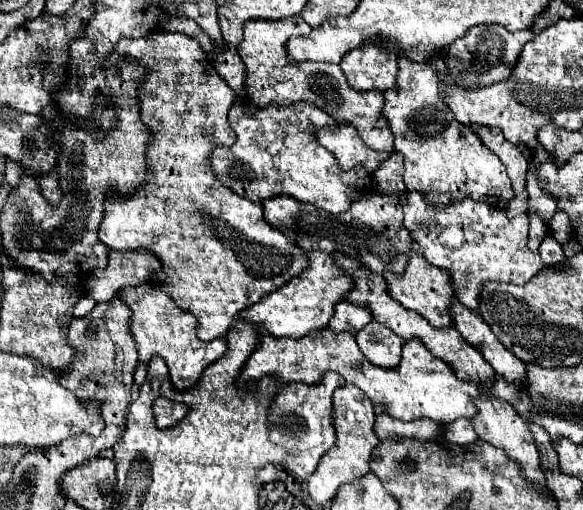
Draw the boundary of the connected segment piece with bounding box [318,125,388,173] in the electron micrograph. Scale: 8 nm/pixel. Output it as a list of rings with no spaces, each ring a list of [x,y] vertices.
[[[340,125],[336,131],[322,129],[318,133],[318,143],[334,153],[342,169],[364,165],[370,173],[374,173],[378,165],[388,159],[388,153],[378,153],[366,147],[352,125]]]

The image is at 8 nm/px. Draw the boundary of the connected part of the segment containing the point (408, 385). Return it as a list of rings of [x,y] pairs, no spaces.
[[[324,329],[322,333],[310,333],[298,341],[296,339],[276,339],[272,335],[266,335],[266,337],[262,337],[262,345],[258,345],[258,351],[254,351],[250,355],[246,369],[242,369],[242,381],[258,381],[258,377],[262,377],[262,375],[276,375],[278,381],[282,381],[282,383],[290,383],[290,381],[318,383],[322,379],[322,373],[328,369],[340,373],[348,383],[360,387],[372,403],[384,405],[390,417],[396,417],[402,421],[428,417],[428,419],[436,421],[438,425],[448,425],[454,419],[460,419],[460,417],[468,419],[468,417],[474,417],[474,413],[476,413],[474,399],[478,397],[478,387],[474,383],[460,381],[456,377],[452,365],[434,357],[420,339],[404,341],[402,361],[400,361],[398,369],[382,369],[382,367],[376,367],[370,361],[366,361],[366,357],[358,357],[358,345],[354,341],[354,335],[350,335],[350,333],[334,333],[330,329]]]

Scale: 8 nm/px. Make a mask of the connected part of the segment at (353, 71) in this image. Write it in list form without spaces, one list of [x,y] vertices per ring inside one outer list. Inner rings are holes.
[[[368,39],[364,45],[348,51],[340,67],[346,79],[350,79],[352,89],[388,91],[398,85],[396,75],[400,57],[404,55],[382,45],[378,39]]]

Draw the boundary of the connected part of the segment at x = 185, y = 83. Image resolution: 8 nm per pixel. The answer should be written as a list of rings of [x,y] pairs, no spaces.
[[[154,31],[146,37],[140,37],[140,39],[122,39],[118,43],[118,49],[112,53],[110,61],[108,63],[116,63],[118,57],[132,57],[140,63],[146,65],[148,69],[148,79],[140,85],[140,91],[138,91],[138,97],[142,99],[142,121],[150,127],[150,131],[154,133],[154,139],[152,139],[152,145],[148,147],[148,167],[152,169],[154,177],[140,189],[136,191],[132,197],[128,199],[108,199],[106,201],[106,215],[104,215],[104,221],[98,229],[98,237],[102,243],[106,243],[110,249],[118,249],[118,251],[130,251],[130,249],[148,249],[152,251],[158,259],[162,259],[162,267],[164,267],[164,275],[166,279],[162,279],[158,285],[162,291],[168,293],[168,297],[172,297],[176,301],[176,305],[182,309],[182,311],[188,311],[192,313],[196,319],[198,319],[198,337],[202,341],[212,341],[216,337],[224,337],[226,335],[226,329],[232,325],[232,317],[236,317],[242,309],[248,309],[250,305],[254,305],[256,301],[260,301],[264,295],[272,293],[274,289],[280,289],[282,285],[286,285],[292,277],[296,277],[302,269],[306,269],[306,263],[308,263],[308,257],[302,249],[298,249],[296,245],[292,245],[292,241],[288,237],[284,237],[282,233],[278,233],[276,229],[272,229],[264,217],[262,217],[262,207],[258,207],[256,203],[252,203],[250,199],[244,199],[240,195],[236,195],[232,189],[228,189],[228,185],[224,185],[222,181],[218,181],[218,175],[214,173],[212,165],[210,165],[210,155],[216,147],[230,147],[234,145],[234,131],[228,123],[228,111],[230,107],[234,105],[234,93],[232,89],[228,87],[228,83],[214,71],[208,67],[206,63],[206,53],[204,49],[198,45],[196,39],[184,35],[184,33],[166,33],[166,31]]]

